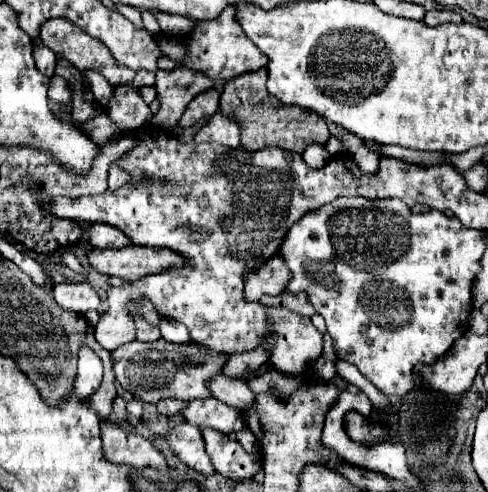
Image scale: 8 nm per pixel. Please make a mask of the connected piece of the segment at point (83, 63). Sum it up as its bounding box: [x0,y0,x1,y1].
[41,18,135,86]

